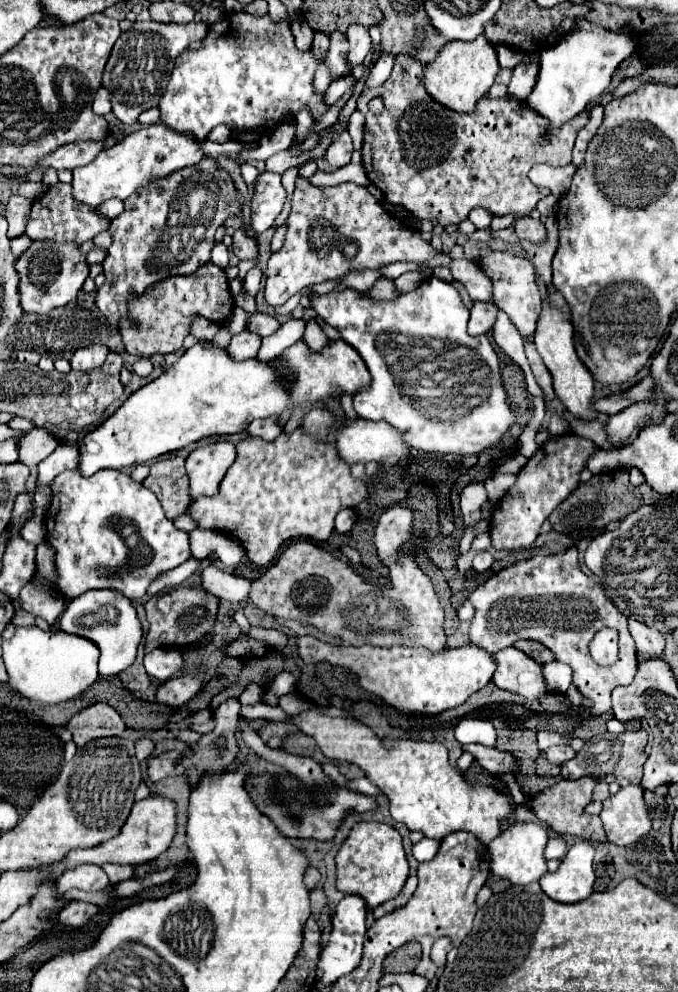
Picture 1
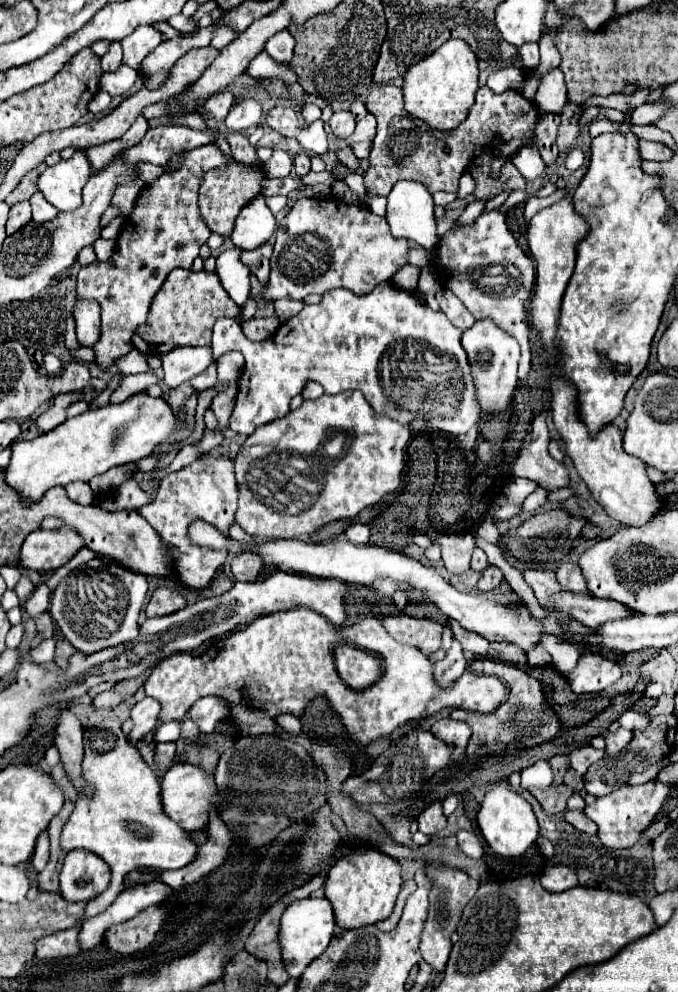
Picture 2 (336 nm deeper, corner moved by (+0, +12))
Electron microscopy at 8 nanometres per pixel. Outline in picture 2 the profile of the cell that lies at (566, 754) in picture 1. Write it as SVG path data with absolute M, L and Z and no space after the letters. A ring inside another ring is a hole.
M592 745L574 749L574 751L568 753L568 757L570 757L570 767L572 767L578 775L584 775L586 769L590 767L590 763L592 763L592 761L598 761L602 755L604 755L604 751L602 751L602 749L594 749Z

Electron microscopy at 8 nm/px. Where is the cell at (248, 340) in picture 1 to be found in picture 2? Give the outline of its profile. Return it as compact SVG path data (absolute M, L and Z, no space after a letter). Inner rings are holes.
M176 347L162 355L164 383L168 387L178 387L192 377L204 373L214 363L212 347Z

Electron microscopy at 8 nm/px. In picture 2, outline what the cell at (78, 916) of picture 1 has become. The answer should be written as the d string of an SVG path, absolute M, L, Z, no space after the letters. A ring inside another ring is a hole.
M70 927L70 929L56 931L52 935L38 939L36 957L38 959L56 959L56 957L76 955L80 951L78 933L80 933L80 927Z

